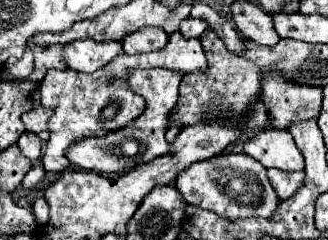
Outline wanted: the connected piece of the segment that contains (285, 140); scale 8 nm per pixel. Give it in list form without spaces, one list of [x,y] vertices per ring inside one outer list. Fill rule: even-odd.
[[[263,129],[259,135],[245,141],[243,151],[265,167],[277,167],[283,171],[305,169],[305,159],[287,129]]]

